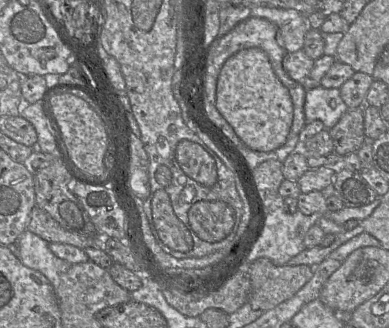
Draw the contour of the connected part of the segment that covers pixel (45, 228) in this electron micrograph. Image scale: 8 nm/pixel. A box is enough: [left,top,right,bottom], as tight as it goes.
[27,205,104,250]

